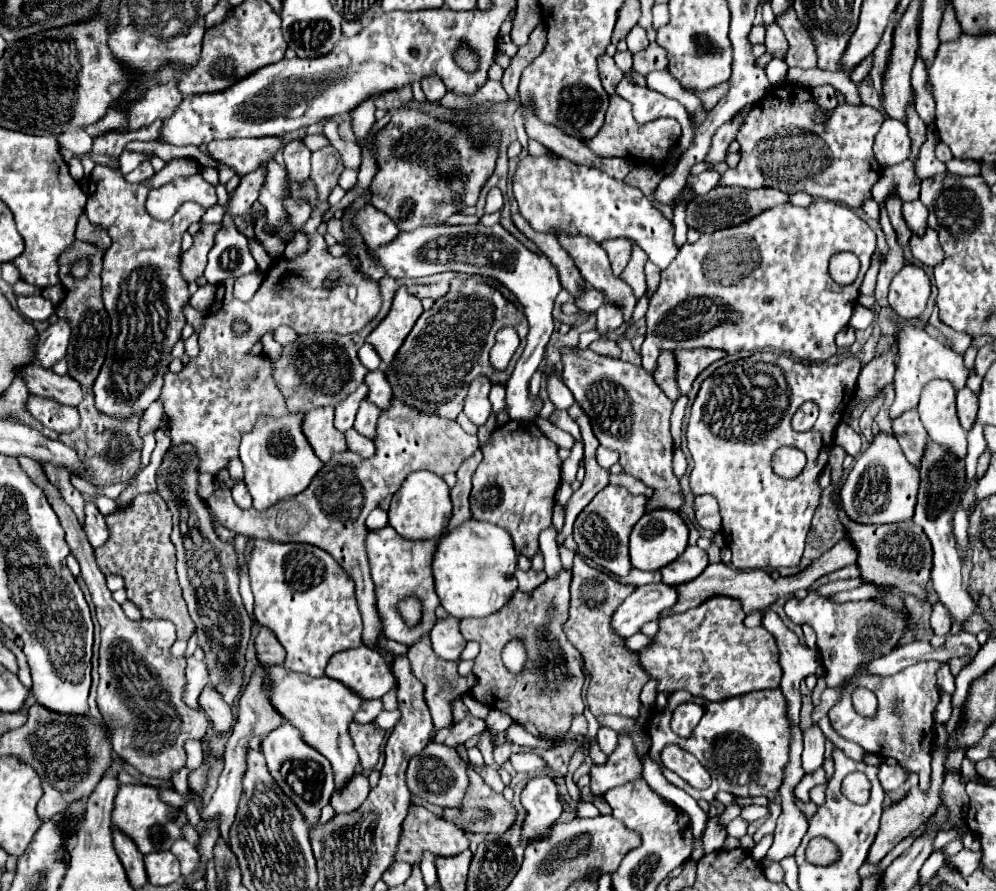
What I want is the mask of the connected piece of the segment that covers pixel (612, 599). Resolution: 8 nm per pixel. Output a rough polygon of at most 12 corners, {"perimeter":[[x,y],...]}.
{"perimeter":[[572,566],[564,626],[590,672],[594,716],[638,718],[648,676],[612,628],[634,592]]}

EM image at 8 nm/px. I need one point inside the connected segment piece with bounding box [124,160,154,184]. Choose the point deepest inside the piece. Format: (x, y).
(144, 172)

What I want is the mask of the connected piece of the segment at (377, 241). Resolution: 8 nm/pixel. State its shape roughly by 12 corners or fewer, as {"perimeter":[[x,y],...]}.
{"perimeter":[[372,204],[356,212],[356,228],[370,248],[400,232],[392,218]]}

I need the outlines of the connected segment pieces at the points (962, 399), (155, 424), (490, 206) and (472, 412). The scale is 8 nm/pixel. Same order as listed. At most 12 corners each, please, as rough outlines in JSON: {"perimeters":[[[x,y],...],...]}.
{"perimeters":[[[970,388],[956,394],[958,418],[964,430],[976,422],[978,396]],[[153,402],[144,412],[141,438],[152,430],[165,428],[168,417],[162,403]],[[490,190],[490,202],[486,202],[486,214],[502,208],[502,192]],[[478,376],[466,396],[464,414],[484,424],[490,414],[490,382]]]}

